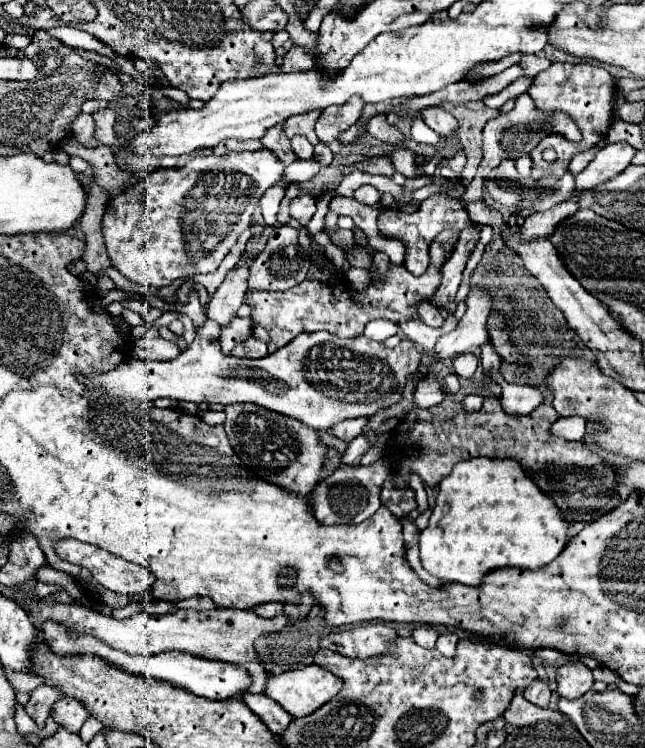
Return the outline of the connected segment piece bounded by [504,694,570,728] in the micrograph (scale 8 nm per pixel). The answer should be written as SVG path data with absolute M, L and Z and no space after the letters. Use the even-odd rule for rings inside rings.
M514 696L510 708L504 712L504 718L508 724L512 726L532 726L536 722L564 722L564 724L570 724L564 714L560 714L558 710L550 710L550 708L538 708L534 704L530 704L524 696Z

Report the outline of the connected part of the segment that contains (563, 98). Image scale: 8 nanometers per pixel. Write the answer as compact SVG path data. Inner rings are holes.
M582 62L582 64L552 64L548 70L540 72L534 78L532 88L528 90L528 94L532 96L532 100L538 104L546 104L546 110L550 108L558 108L560 112L568 114L576 126L582 132L582 140L580 142L568 142L566 138L560 138L560 134L548 134L546 138L540 140L540 144L530 152L532 162L534 162L534 172L532 178L540 180L546 174L554 174L554 176L562 176L572 160L572 156L576 152L588 150L592 146L596 146L600 140L606 138L606 132L610 130L612 118L614 118L614 76L598 66L598 64L590 64L590 62ZM544 148L554 148L558 158L556 162L544 162L542 160L542 150Z

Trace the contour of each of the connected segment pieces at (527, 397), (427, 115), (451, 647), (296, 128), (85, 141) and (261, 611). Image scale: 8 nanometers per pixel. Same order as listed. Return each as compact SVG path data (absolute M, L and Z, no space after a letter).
M502 382L500 404L506 414L512 414L512 416L530 414L538 404L542 404L542 400L544 400L544 396L532 386Z
M426 108L426 110L422 112L422 118L424 118L424 122L426 122L438 136L442 136L442 138L454 136L454 134L458 134L458 130L460 130L458 120L456 120L452 114L440 110L440 108Z
M446 632L446 634L440 634L436 642L436 650L442 652L444 656L452 656L456 654L456 644L458 644L458 636L454 632Z
M312 110L312 112L306 112L306 114L298 114L298 116L292 116L284 122L284 134L288 138L296 136L296 134L304 134L312 144L318 144L318 136L314 134L314 122L318 120L320 116L320 110Z
M80 112L78 118L72 122L74 138L86 148L98 148L100 146L98 140L94 138L94 130L96 130L96 124L94 124L94 118L90 114Z
M270 602L270 604L260 604L258 608L254 608L254 612L256 612L260 618L272 618L272 616L282 614L282 608L284 608L284 604L280 604L280 602Z

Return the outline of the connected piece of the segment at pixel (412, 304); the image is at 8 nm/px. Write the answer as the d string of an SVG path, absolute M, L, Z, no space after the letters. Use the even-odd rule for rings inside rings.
M443 230L436 236L429 248L432 266L428 268L428 272L424 276L408 276L408 270L404 266L390 266L384 280L372 280L366 290L354 292L352 288L346 286L344 280L340 280L340 278L344 278L342 272L326 272L312 264L308 270L310 278L306 276L304 282L300 282L298 286L294 286L286 292L262 292L262 290L248 292L246 302L254 308L252 318L256 320L254 334L250 340L246 340L244 344L234 348L234 356L264 358L264 356L272 354L274 350L286 346L294 336L298 336L300 332L306 332L306 330L326 330L326 332L332 332L342 338L344 336L354 338L354 336L360 336L366 322L370 322L374 318L386 318L396 324L416 318L416 304L422 300L430 300L430 296L438 288L440 268L446 262L446 258L452 254L459 236L459 232L454 230ZM326 278L330 278L332 282L328 282ZM320 280L326 280L326 282L320 282ZM352 294L356 296L354 300L352 300Z

